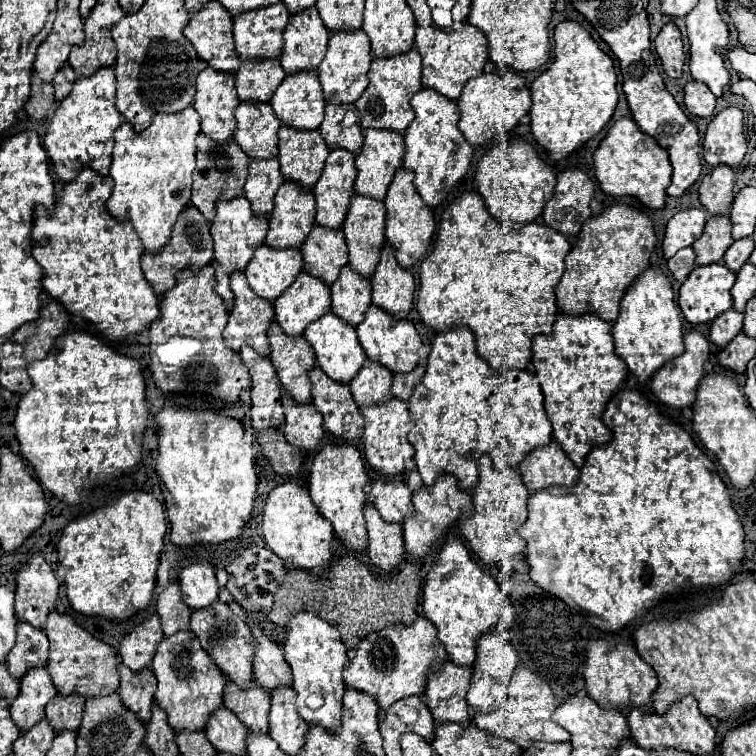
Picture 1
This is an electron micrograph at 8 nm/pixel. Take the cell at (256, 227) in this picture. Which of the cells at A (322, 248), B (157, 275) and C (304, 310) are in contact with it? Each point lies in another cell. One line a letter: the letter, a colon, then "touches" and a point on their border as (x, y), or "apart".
A: apart
B: touches (212, 242)
C: apart

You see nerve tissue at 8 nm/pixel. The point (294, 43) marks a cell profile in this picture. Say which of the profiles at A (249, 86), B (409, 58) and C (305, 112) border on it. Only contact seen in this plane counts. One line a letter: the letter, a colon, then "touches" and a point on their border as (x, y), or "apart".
A: touches (281, 65)
B: apart
C: touches (301, 70)

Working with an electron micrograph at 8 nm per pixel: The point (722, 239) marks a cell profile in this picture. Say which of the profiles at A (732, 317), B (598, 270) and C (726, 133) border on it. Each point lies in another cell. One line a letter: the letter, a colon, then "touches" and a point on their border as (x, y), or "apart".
A: apart
B: apart
C: apart

